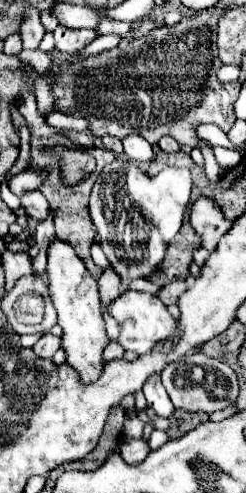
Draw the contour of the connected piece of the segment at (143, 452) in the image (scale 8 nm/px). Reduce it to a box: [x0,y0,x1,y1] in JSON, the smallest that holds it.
[120,437,150,465]

